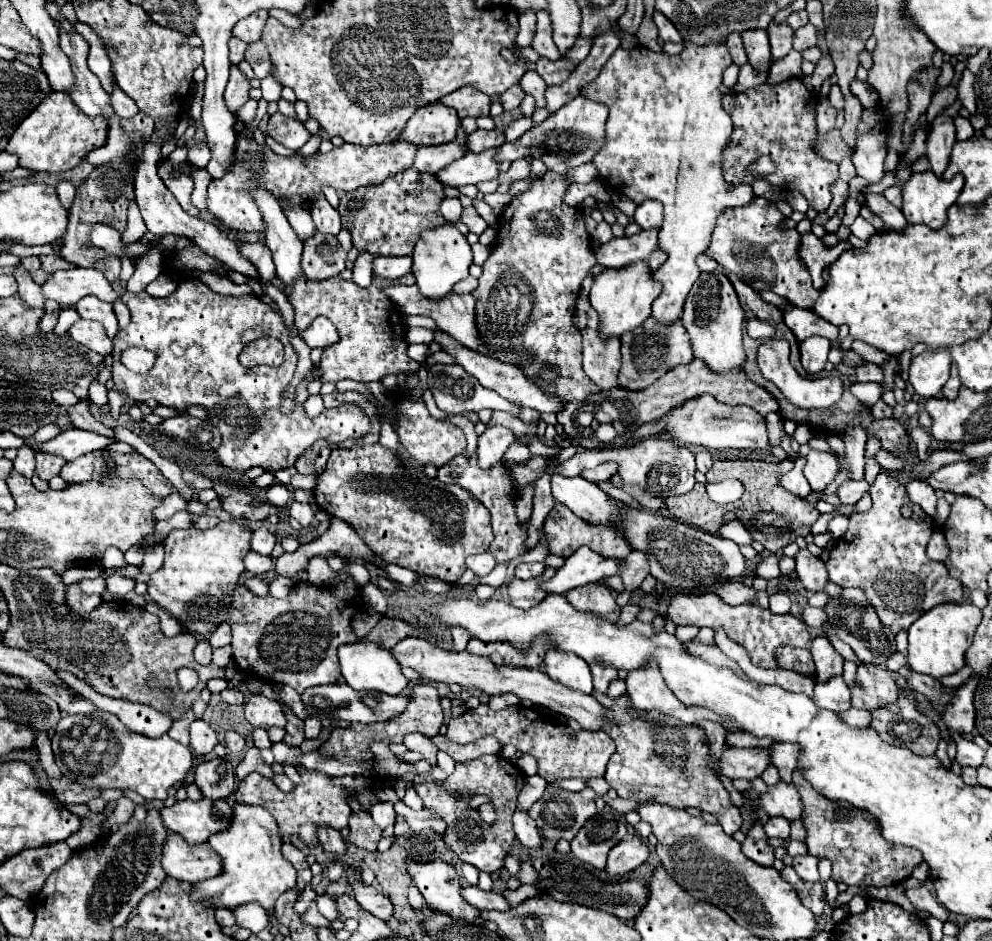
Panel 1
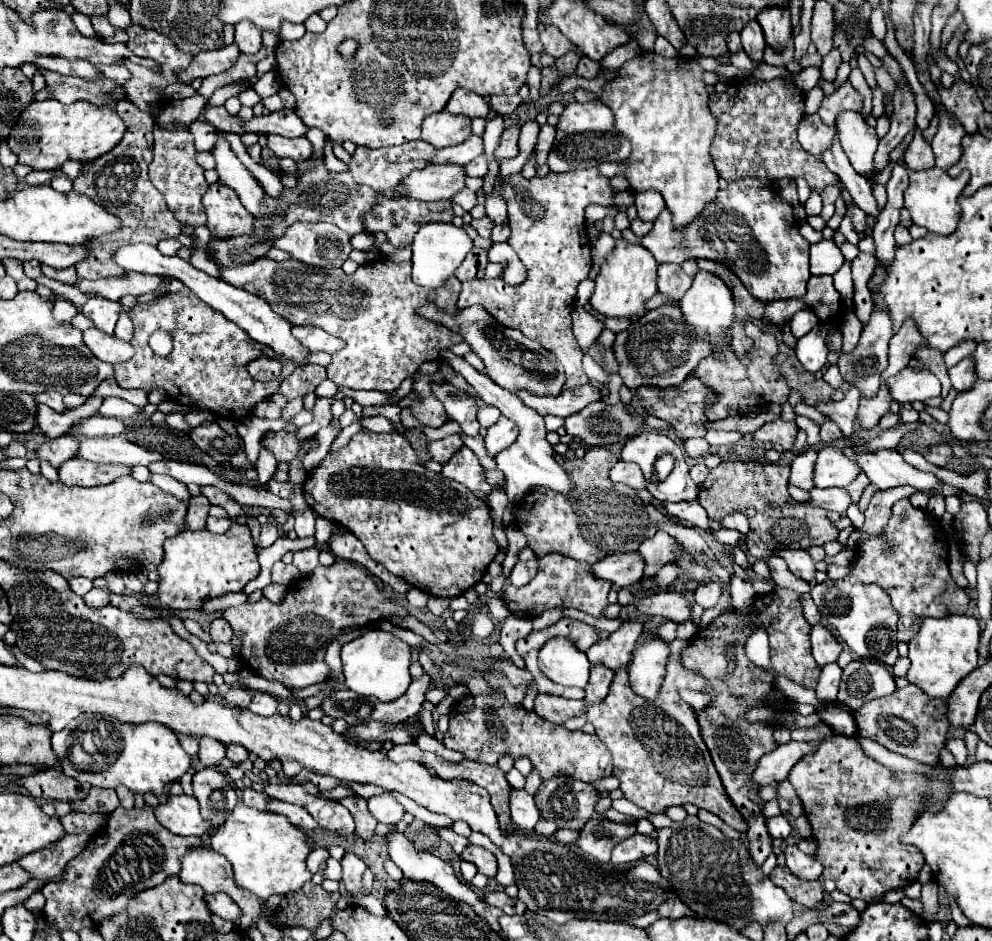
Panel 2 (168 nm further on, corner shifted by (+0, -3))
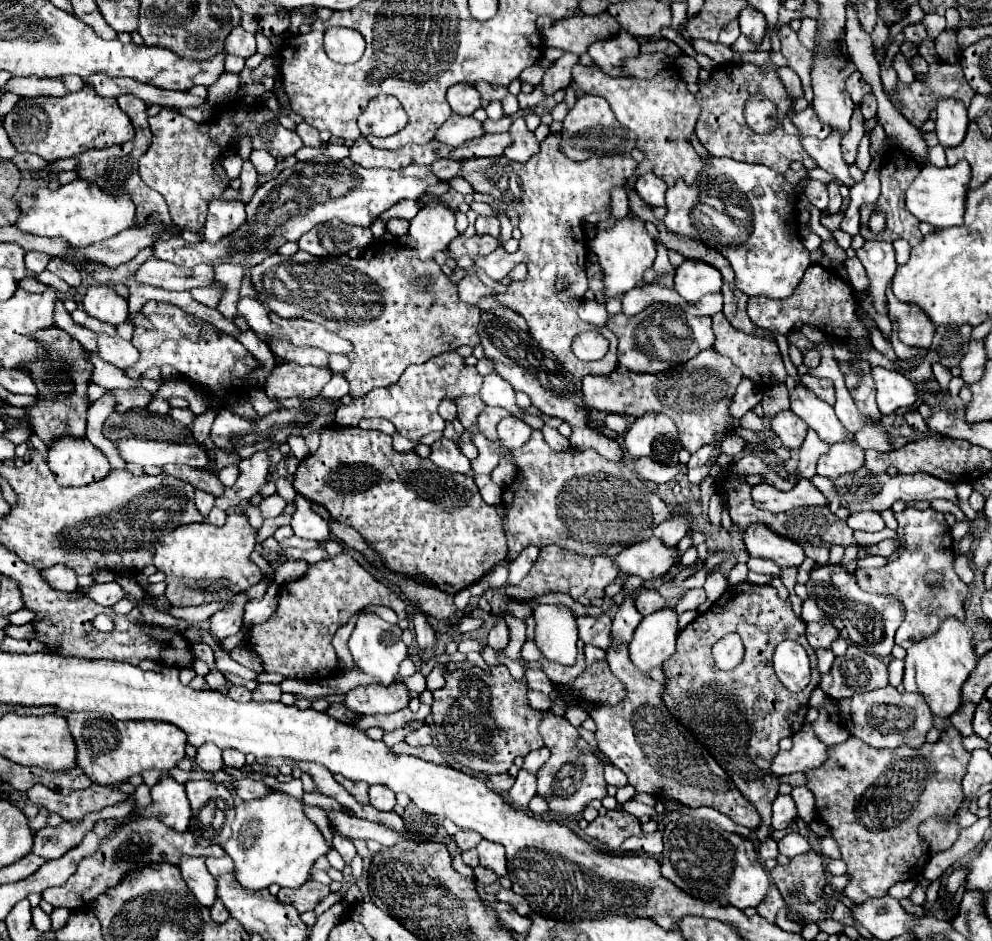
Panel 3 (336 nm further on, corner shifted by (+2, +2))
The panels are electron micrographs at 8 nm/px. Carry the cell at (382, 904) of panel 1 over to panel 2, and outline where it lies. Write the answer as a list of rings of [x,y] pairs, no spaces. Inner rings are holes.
[[[347,852],[341,860],[341,866],[343,866],[343,884],[345,884],[345,890],[353,896],[353,898],[361,898],[363,896],[363,890],[361,890],[361,876],[365,872],[365,862],[361,858],[357,858],[353,852]]]

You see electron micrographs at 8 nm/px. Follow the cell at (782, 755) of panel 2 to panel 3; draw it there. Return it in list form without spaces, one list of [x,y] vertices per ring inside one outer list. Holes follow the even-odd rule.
[[[803,727],[793,737],[793,747],[789,751],[779,751],[771,761],[771,773],[789,775],[795,771],[805,771],[821,765],[827,759],[827,745],[821,743],[811,729]]]

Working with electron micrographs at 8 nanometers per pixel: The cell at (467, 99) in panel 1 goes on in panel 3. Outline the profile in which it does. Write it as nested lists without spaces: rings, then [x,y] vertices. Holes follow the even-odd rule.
[[[453,85],[447,91],[447,103],[457,115],[473,115],[475,109],[481,107],[481,95],[473,85]]]

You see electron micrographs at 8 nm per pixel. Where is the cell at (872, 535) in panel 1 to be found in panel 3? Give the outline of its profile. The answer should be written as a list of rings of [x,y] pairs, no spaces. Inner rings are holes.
[[[907,507],[905,511],[894,513],[894,516],[899,527],[903,529],[903,553],[895,561],[887,563],[885,567],[855,571],[855,577],[857,577],[857,583],[861,585],[861,589],[873,591],[873,593],[893,593],[903,601],[907,615],[895,633],[895,643],[907,649],[913,643],[933,635],[945,617],[955,615],[955,617],[963,619],[965,617],[963,603],[965,603],[969,589],[955,575],[955,571],[951,567],[955,551],[953,551],[951,529],[945,523],[943,513],[939,513],[931,507],[925,511]],[[929,571],[943,573],[943,581],[933,587],[927,585],[923,577]]]

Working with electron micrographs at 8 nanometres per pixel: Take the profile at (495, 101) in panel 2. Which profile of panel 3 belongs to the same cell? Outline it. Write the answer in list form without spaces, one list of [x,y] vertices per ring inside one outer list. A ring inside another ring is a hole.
[[[485,81],[475,83],[475,87],[479,89],[481,99],[483,99],[485,103],[491,103],[491,101],[503,101],[503,99],[509,95],[509,89],[497,87],[497,85],[489,85],[489,83],[485,83]]]

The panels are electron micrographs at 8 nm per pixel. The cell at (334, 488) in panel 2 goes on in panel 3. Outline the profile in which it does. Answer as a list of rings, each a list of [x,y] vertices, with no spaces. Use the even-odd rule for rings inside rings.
[[[329,427],[321,433],[321,447],[303,459],[295,471],[295,489],[311,503],[323,505],[335,519],[357,529],[371,549],[379,553],[383,565],[397,575],[423,577],[427,583],[455,595],[479,581],[507,555],[507,537],[497,509],[481,499],[475,479],[455,475],[421,459],[415,451],[399,453],[391,445],[391,435],[365,431],[359,427]]]

